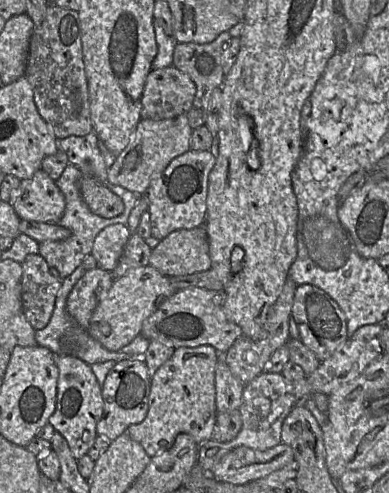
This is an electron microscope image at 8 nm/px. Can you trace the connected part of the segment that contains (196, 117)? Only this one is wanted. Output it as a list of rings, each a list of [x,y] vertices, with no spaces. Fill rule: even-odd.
[[[224,31],[210,43],[177,43],[175,45],[173,66],[186,73],[196,86],[195,97],[187,113],[189,125],[192,129],[205,125],[209,113],[212,92],[216,88],[221,88],[224,82],[225,75],[222,68],[222,52],[230,39],[230,34]]]

